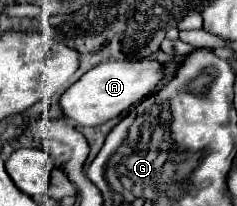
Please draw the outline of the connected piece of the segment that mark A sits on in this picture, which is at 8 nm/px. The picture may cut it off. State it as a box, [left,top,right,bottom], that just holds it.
[61,58,165,126]

